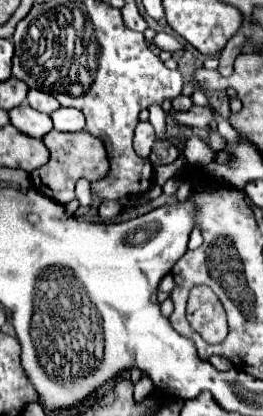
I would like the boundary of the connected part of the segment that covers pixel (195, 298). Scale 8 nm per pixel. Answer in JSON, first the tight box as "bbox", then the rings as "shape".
{"bbox":[186,285,227,344],"shape":[[[205,285],[191,289],[186,318],[191,327],[210,344],[219,343],[227,337],[225,309],[219,297],[215,297],[215,293]]]}

